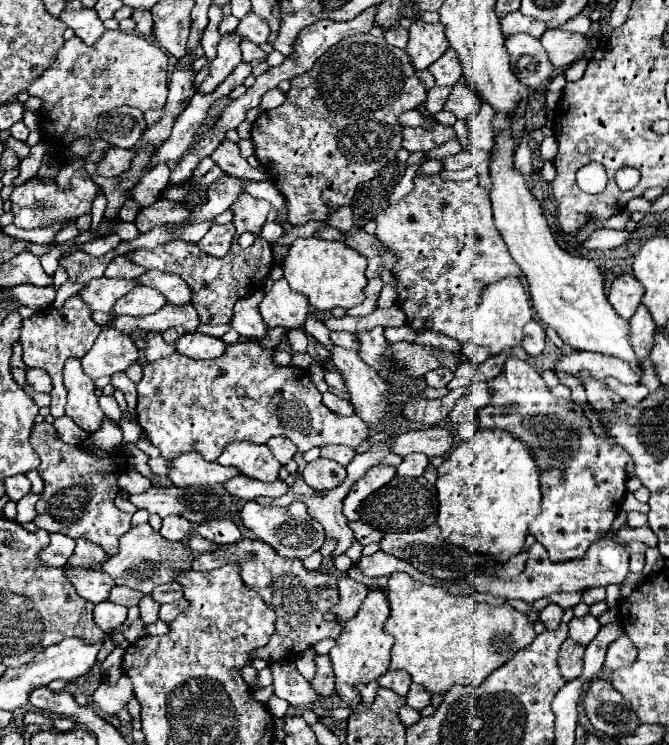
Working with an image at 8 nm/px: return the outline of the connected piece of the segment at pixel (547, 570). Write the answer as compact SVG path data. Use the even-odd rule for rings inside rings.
M603 537L599 541L595 541L587 555L583 559L571 559L571 561L563 561L563 563L551 563L547 551L541 547L541 543L535 543L529 551L529 559L527 559L527 567L525 571L517 577L517 579L487 579L487 577L475 577L473 581L473 589L481 591L481 593L491 593L497 597L507 597L507 599L521 599L527 603L533 603L537 599L543 599L551 593L559 593L559 591L583 591L583 589L591 589L591 587L607 587L611 583L623 583L627 573L629 573L629 551L619 545L613 537Z

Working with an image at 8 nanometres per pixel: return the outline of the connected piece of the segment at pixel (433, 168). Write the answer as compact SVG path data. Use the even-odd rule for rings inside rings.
M425 161L417 169L417 175L439 175L441 171L443 171L443 163L441 161Z

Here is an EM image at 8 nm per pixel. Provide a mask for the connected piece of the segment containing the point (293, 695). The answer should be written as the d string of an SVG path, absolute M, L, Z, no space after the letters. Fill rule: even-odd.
M293 661L273 663L273 693L285 701L289 701L293 707L311 707L323 697L315 695L311 691L311 683L297 671Z

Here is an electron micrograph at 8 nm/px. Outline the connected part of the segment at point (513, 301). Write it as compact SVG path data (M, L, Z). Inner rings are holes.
M507 277L503 281L491 283L485 287L475 311L471 311L473 343L489 347L491 355L517 347L517 345L521 345L521 339L523 339L523 325L531 321L531 315L533 315L533 311L529 305L529 297L527 297L525 287L519 277Z

